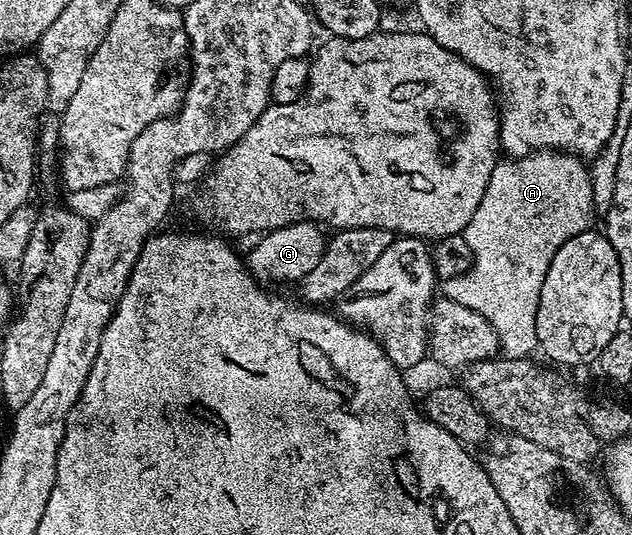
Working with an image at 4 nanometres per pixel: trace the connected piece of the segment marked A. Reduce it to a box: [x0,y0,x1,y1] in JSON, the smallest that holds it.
[443,150,593,358]

